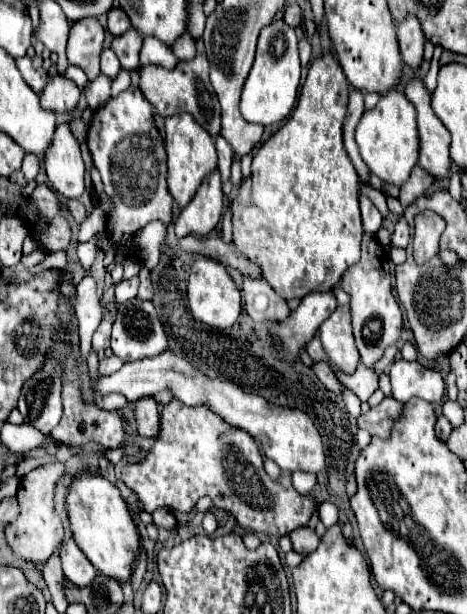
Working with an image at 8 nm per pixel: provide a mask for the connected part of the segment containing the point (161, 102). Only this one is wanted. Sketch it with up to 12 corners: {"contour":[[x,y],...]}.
{"contour":[[202,41],[168,71],[140,68],[140,91],[160,117],[190,113],[220,135],[220,103]]}

